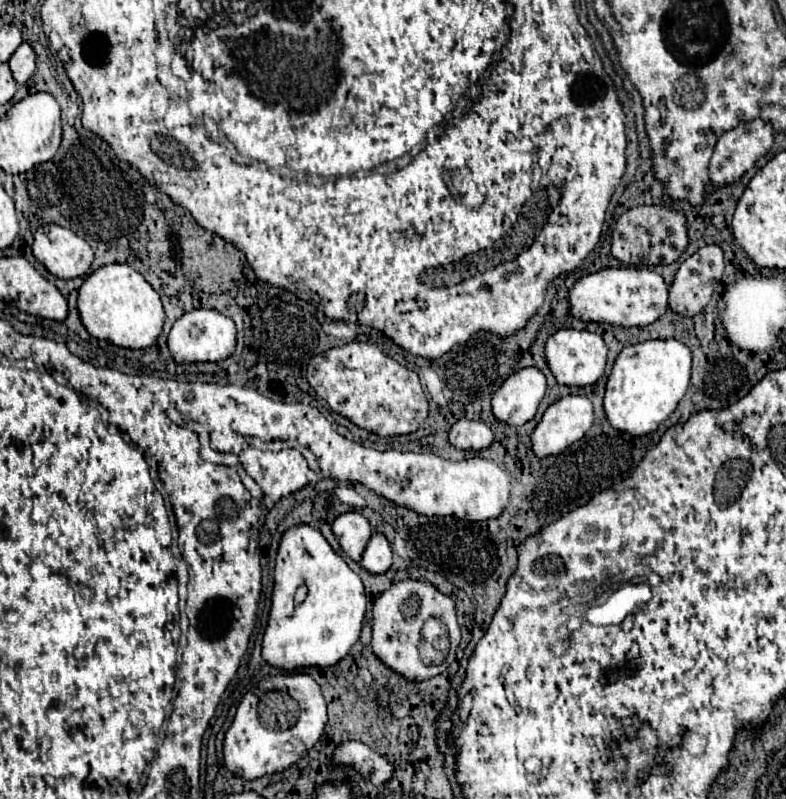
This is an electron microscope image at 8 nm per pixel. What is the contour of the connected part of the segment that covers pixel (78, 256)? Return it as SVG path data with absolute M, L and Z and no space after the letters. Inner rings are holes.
M44 224L36 230L32 252L52 276L62 280L84 276L94 258L92 248L82 238L56 224Z

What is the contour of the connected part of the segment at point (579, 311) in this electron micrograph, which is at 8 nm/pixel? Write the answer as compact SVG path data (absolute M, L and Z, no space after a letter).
M604 268L580 278L570 290L570 312L582 322L648 326L668 310L668 284L650 268Z

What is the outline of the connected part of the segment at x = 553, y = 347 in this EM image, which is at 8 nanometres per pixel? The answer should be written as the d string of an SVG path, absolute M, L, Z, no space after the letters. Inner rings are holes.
M560 328L552 334L546 342L546 364L552 370L558 384L564 386L590 386L594 384L606 366L606 344L600 334L588 330L574 330L574 328Z

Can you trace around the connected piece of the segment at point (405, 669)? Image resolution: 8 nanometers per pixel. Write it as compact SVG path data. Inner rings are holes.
M404 580L396 582L392 588L388 588L372 606L372 650L378 660L382 660L390 670L402 672L402 676L410 682L422 682L432 676L438 676L446 670L446 666L454 660L454 652L460 644L460 626L456 622L456 610L454 602L440 594L432 584L418 582L418 580ZM428 618L440 618L450 634L452 646L450 656L438 664L438 666L426 666L422 664L418 656L418 640L420 640L420 628Z

